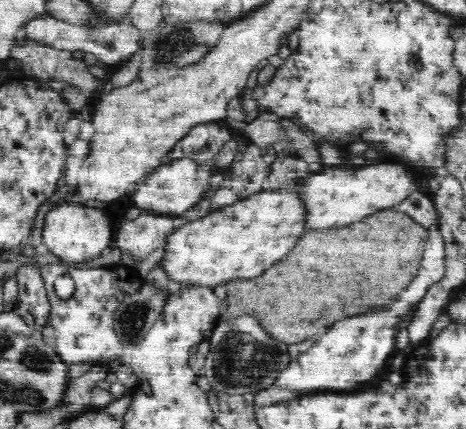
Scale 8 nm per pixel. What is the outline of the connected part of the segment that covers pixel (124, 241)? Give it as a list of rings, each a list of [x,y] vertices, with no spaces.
[[[143,209],[137,218],[116,227],[119,248],[122,252],[132,253],[137,261],[143,261],[148,254],[164,244],[176,223],[178,217],[175,214]]]

